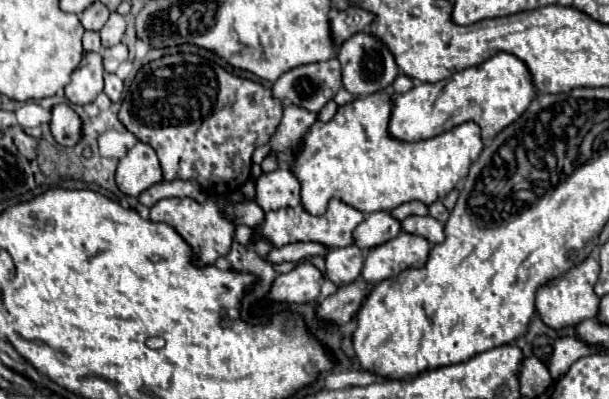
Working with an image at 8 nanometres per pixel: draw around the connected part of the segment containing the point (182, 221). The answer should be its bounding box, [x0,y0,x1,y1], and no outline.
[149,197,235,267]

